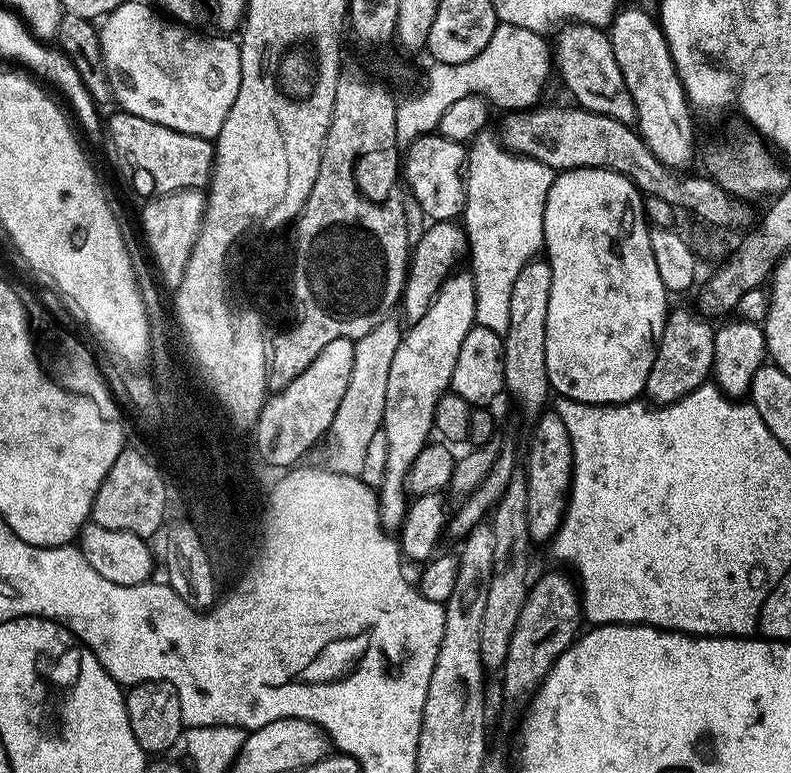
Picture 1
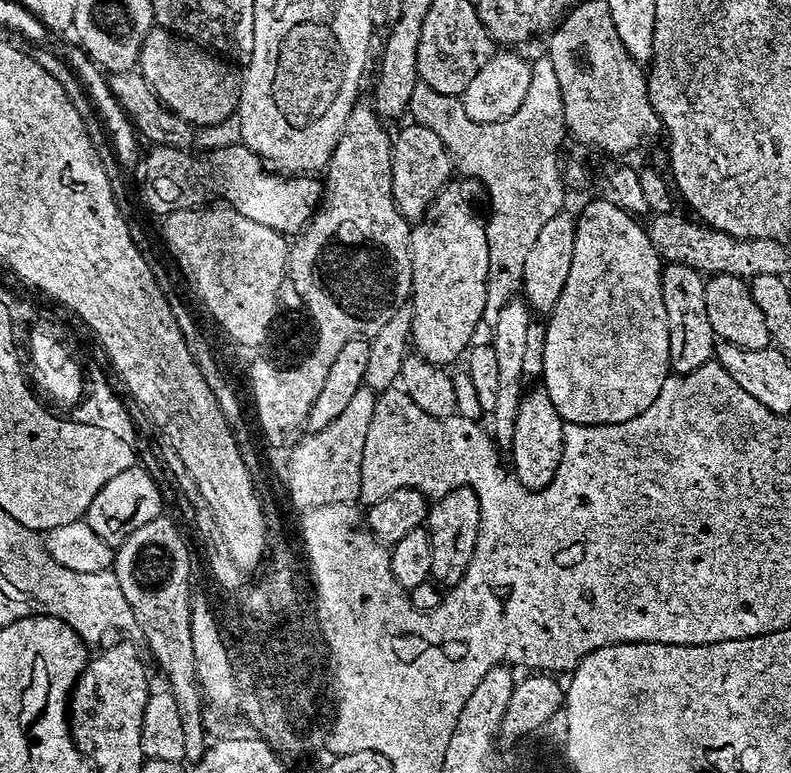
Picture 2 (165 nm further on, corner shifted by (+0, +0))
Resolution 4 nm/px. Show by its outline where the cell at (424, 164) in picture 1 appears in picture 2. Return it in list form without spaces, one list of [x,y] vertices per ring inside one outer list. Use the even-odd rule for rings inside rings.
[[[409,122],[400,133],[395,133],[392,141],[392,196],[400,207],[400,215],[409,222],[416,222],[427,212],[429,204],[445,191],[448,179],[454,175],[454,163],[447,146],[441,138],[422,124]]]

